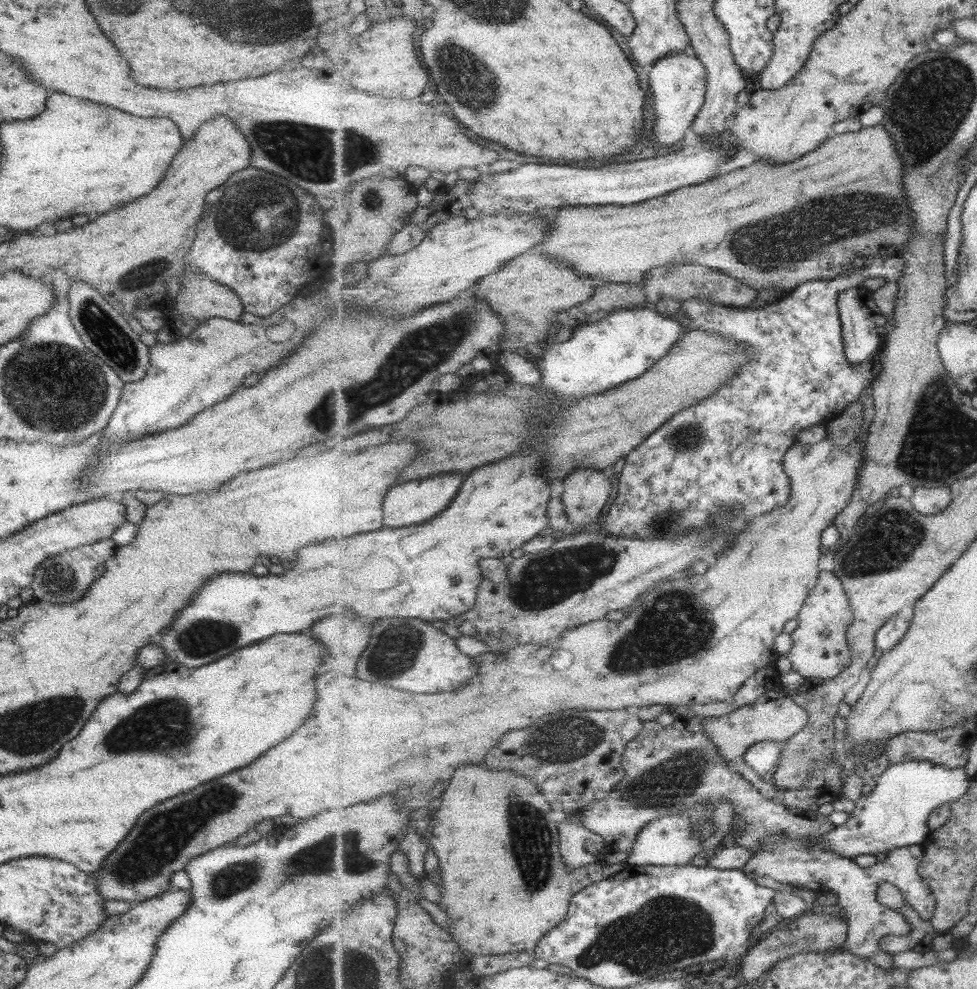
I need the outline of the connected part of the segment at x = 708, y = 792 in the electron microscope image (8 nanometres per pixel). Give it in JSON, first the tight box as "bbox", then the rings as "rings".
{"bbox":[581,663,936,971],"rings":[[[775,663],[768,664],[765,668],[759,670],[756,674],[745,681],[740,691],[729,701],[721,701],[706,705],[677,705],[673,710],[674,722],[670,726],[661,726],[659,722],[645,721],[644,730],[641,734],[626,748],[623,756],[625,768],[625,779],[611,791],[607,799],[593,802],[581,810],[582,822],[584,826],[594,834],[601,836],[606,840],[609,852],[625,852],[631,854],[636,843],[637,836],[641,830],[645,830],[653,820],[665,818],[664,816],[678,815],[679,813],[695,808],[697,805],[705,805],[710,810],[710,816],[707,819],[701,819],[699,825],[695,825],[695,836],[702,841],[711,838],[715,834],[715,824],[712,822],[711,812],[714,807],[720,804],[720,798],[725,798],[727,803],[733,808],[734,820],[732,829],[724,841],[733,840],[743,848],[752,848],[752,858],[741,869],[748,877],[759,878],[759,876],[769,876],[782,883],[792,887],[807,888],[821,895],[834,893],[837,895],[841,907],[846,910],[848,922],[848,939],[843,949],[860,957],[865,957],[873,964],[880,966],[885,971],[892,970],[894,966],[894,956],[880,947],[882,938],[887,935],[906,935],[911,932],[911,924],[907,922],[905,915],[893,908],[887,908],[879,903],[877,891],[882,882],[890,882],[901,889],[901,894],[905,902],[913,907],[922,919],[931,921],[935,914],[936,900],[933,896],[932,888],[925,882],[925,879],[919,874],[918,868],[924,857],[924,848],[922,845],[900,846],[887,852],[887,857],[883,861],[877,861],[872,867],[863,867],[857,864],[853,858],[842,856],[836,850],[830,850],[826,846],[818,846],[816,842],[825,836],[827,832],[835,830],[837,825],[831,823],[828,816],[823,816],[818,811],[805,810],[787,805],[779,805],[774,800],[763,796],[751,782],[748,782],[741,776],[727,768],[727,761],[721,757],[720,750],[710,739],[708,733],[704,731],[704,720],[711,717],[718,717],[729,714],[738,708],[757,702],[757,699],[765,692],[779,689],[781,686],[781,674],[777,671]]]}

